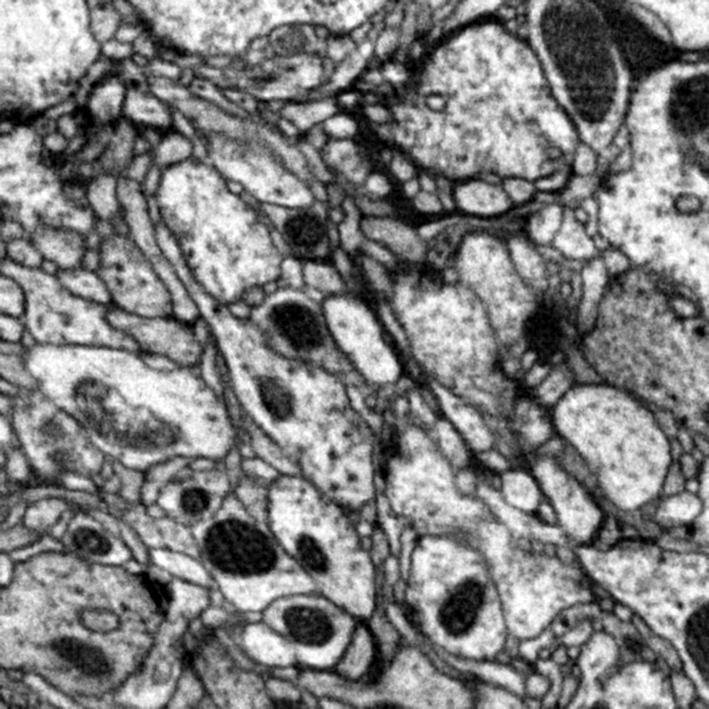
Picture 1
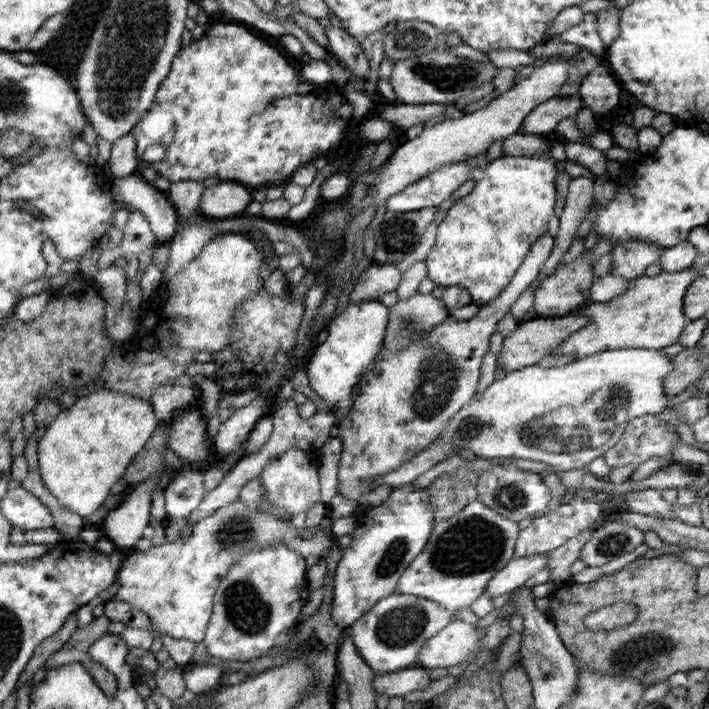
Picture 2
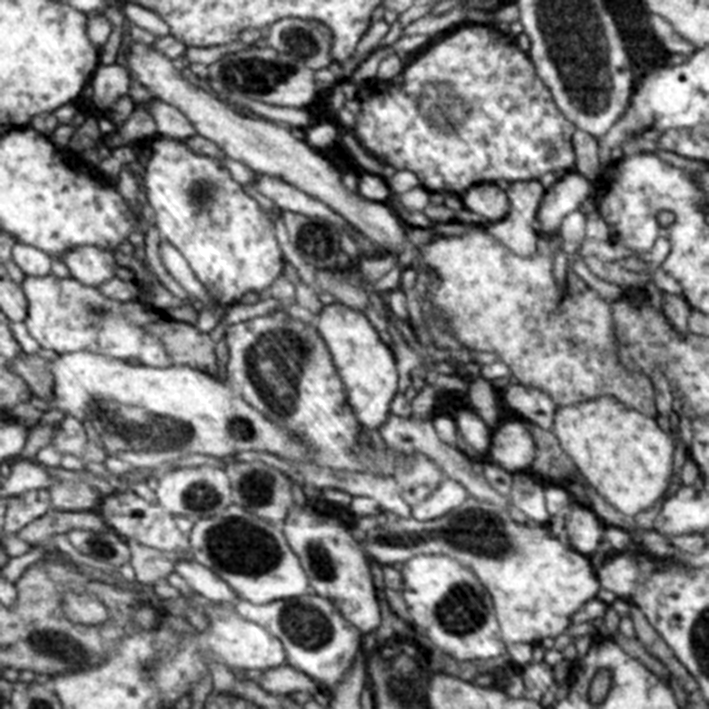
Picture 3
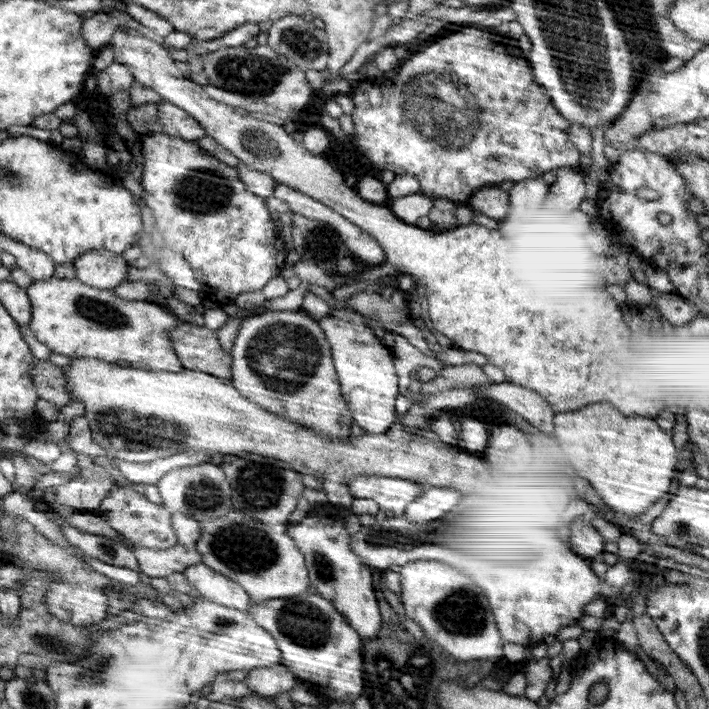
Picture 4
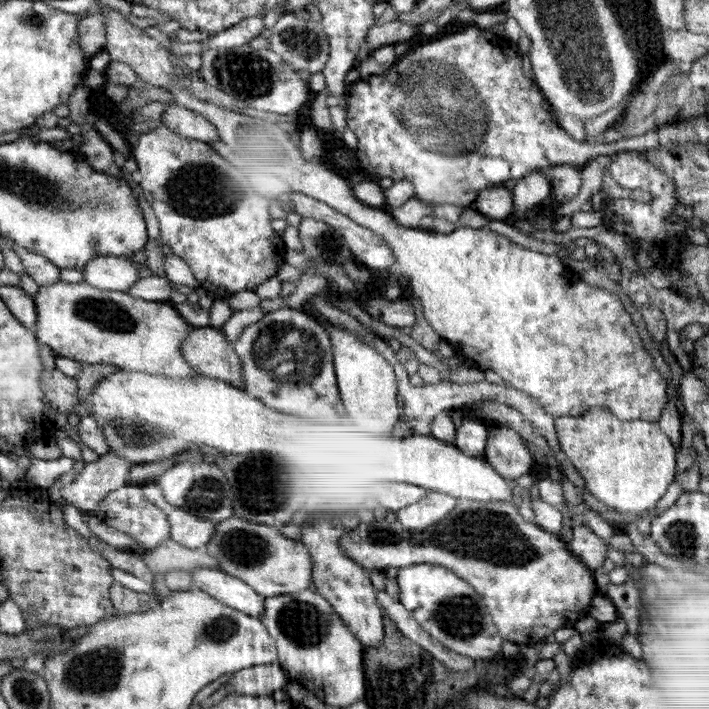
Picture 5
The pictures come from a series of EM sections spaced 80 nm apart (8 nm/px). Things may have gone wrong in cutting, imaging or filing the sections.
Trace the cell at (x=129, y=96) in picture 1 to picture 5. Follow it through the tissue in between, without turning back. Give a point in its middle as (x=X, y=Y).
(x=176, y=118)

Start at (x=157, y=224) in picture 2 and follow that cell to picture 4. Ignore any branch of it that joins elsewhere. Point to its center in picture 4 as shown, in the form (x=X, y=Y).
(x=568, y=189)

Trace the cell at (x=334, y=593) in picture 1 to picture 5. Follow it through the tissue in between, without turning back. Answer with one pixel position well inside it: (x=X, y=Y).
(x=346, y=585)

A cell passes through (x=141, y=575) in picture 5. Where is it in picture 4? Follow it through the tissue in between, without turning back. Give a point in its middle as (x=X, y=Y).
(x=112, y=551)

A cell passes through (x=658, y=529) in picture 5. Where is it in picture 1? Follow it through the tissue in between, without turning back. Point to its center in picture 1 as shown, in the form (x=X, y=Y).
(x=680, y=510)

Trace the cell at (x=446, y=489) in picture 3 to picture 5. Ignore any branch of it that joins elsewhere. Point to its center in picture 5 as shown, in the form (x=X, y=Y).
(x=435, y=507)

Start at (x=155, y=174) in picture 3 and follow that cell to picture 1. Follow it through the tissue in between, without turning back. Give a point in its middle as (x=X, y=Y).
(x=224, y=243)

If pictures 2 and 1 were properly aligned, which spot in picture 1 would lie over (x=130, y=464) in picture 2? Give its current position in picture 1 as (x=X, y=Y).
(x=578, y=464)

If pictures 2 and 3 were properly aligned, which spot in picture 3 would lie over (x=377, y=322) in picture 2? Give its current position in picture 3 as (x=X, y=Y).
(x=331, y=322)

